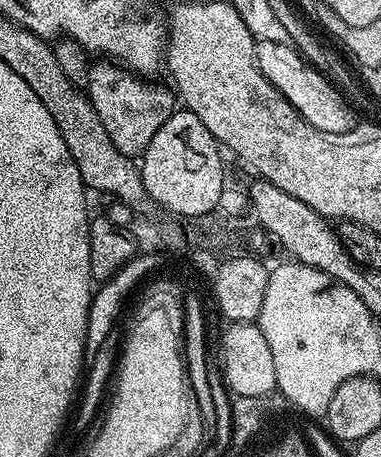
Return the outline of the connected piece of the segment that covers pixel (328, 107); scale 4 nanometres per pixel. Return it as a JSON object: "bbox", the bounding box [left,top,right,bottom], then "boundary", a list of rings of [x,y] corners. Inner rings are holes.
{"bbox":[255,40,357,133],"boundary":[[[258,40],[255,45],[255,60],[258,61],[263,76],[290,101],[293,109],[301,113],[301,117],[305,117],[305,121],[309,121],[309,125],[325,133],[349,133],[356,130],[357,112],[348,96],[339,92],[324,72],[312,67],[289,44]]]}

